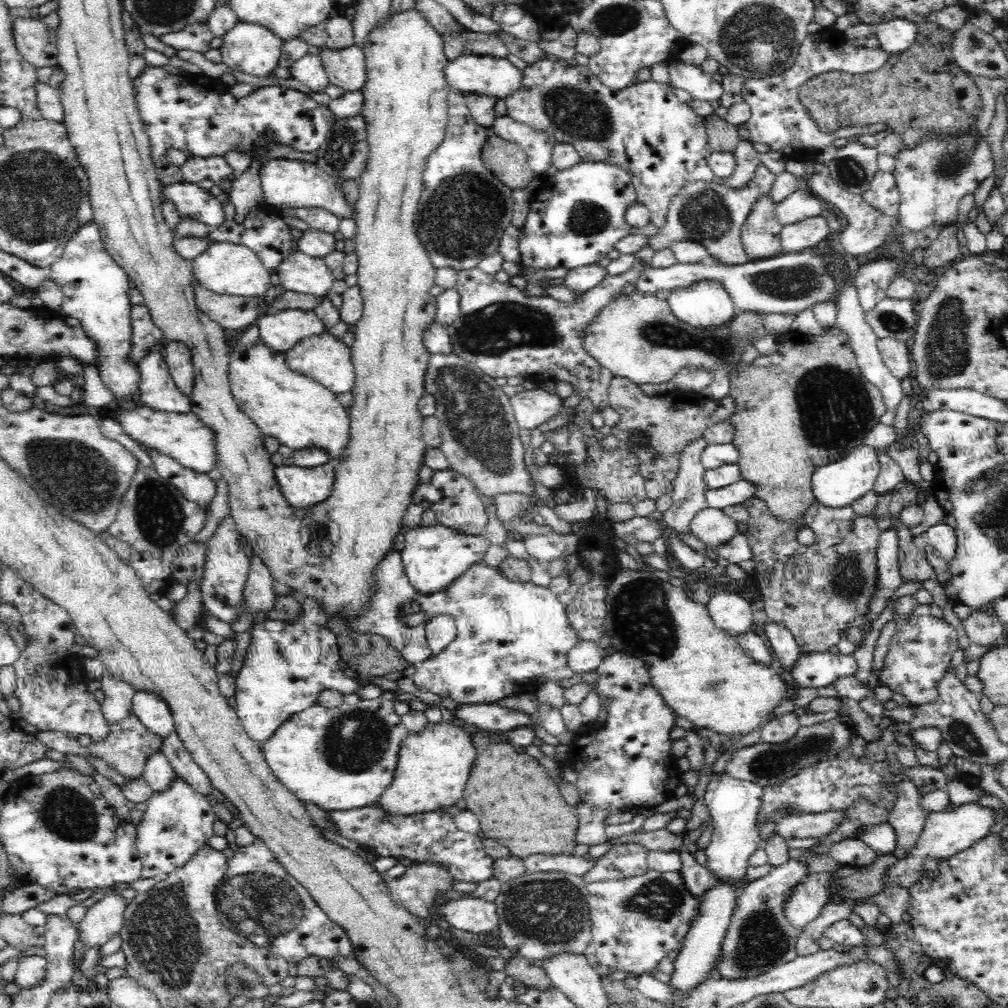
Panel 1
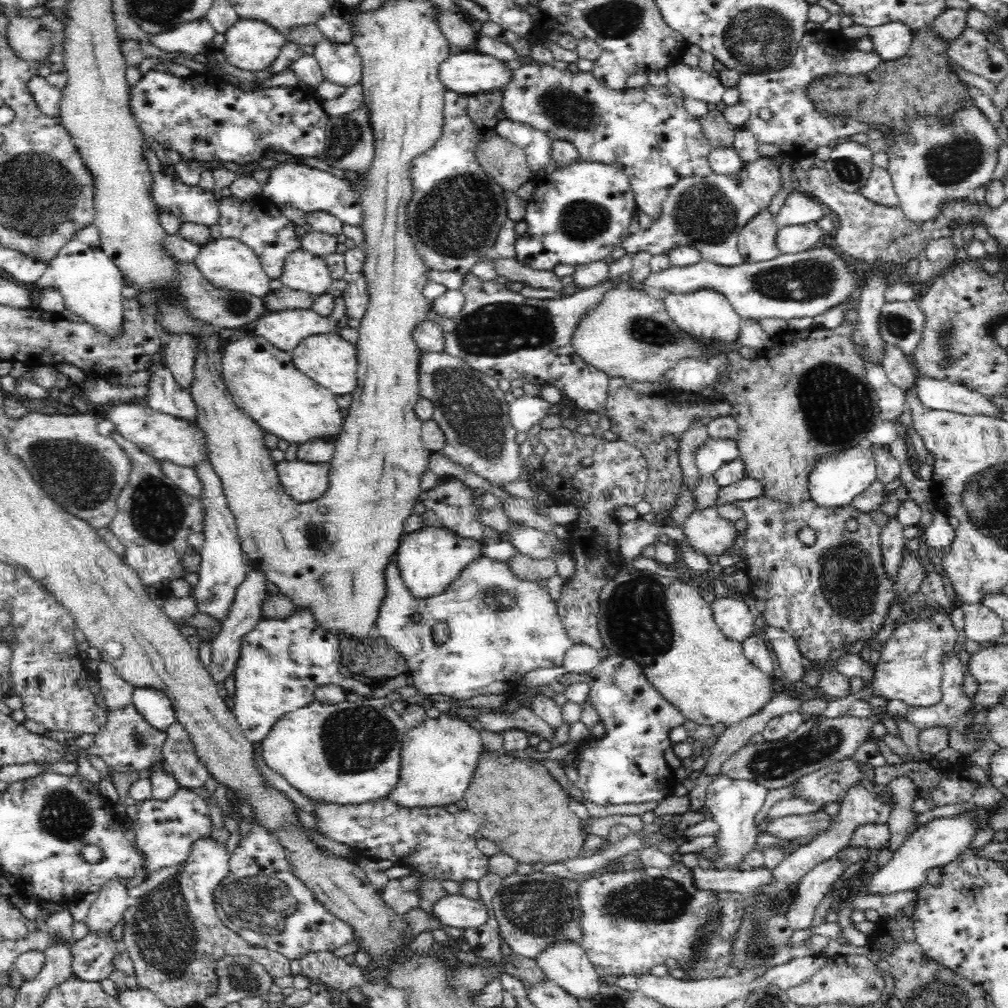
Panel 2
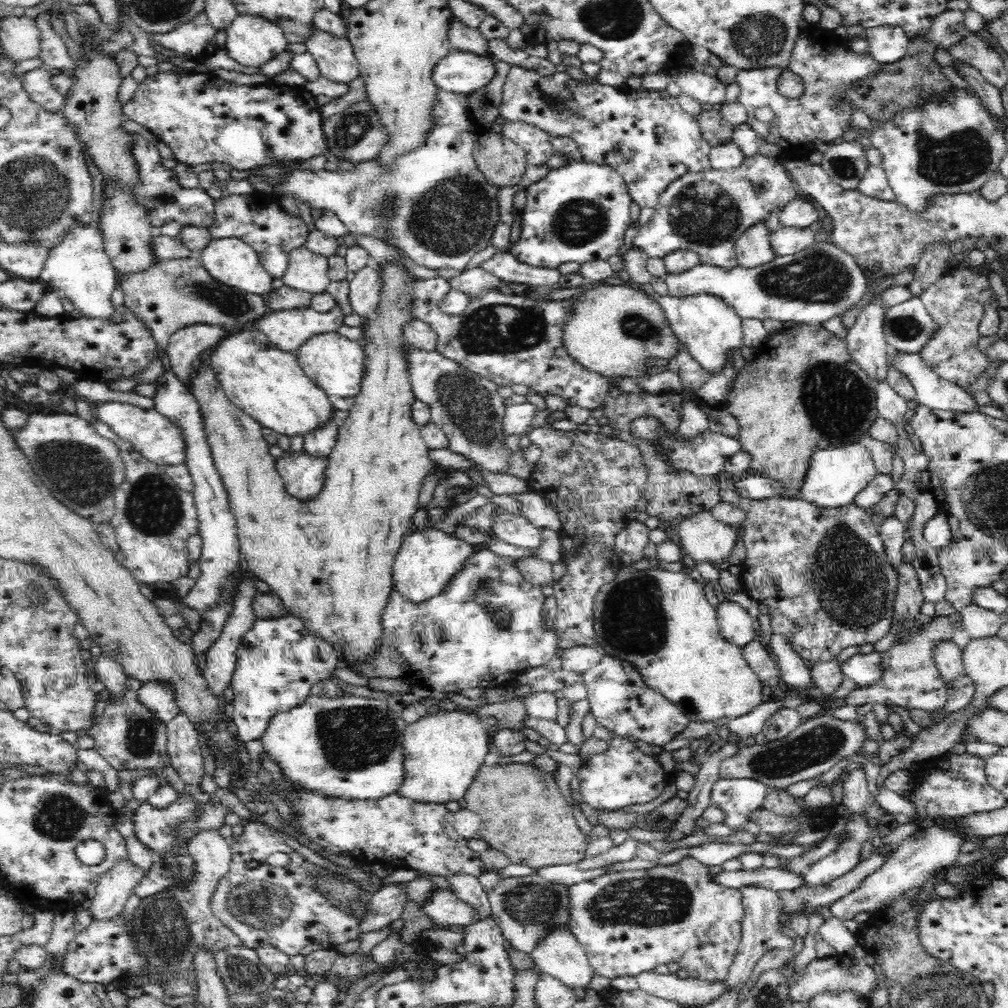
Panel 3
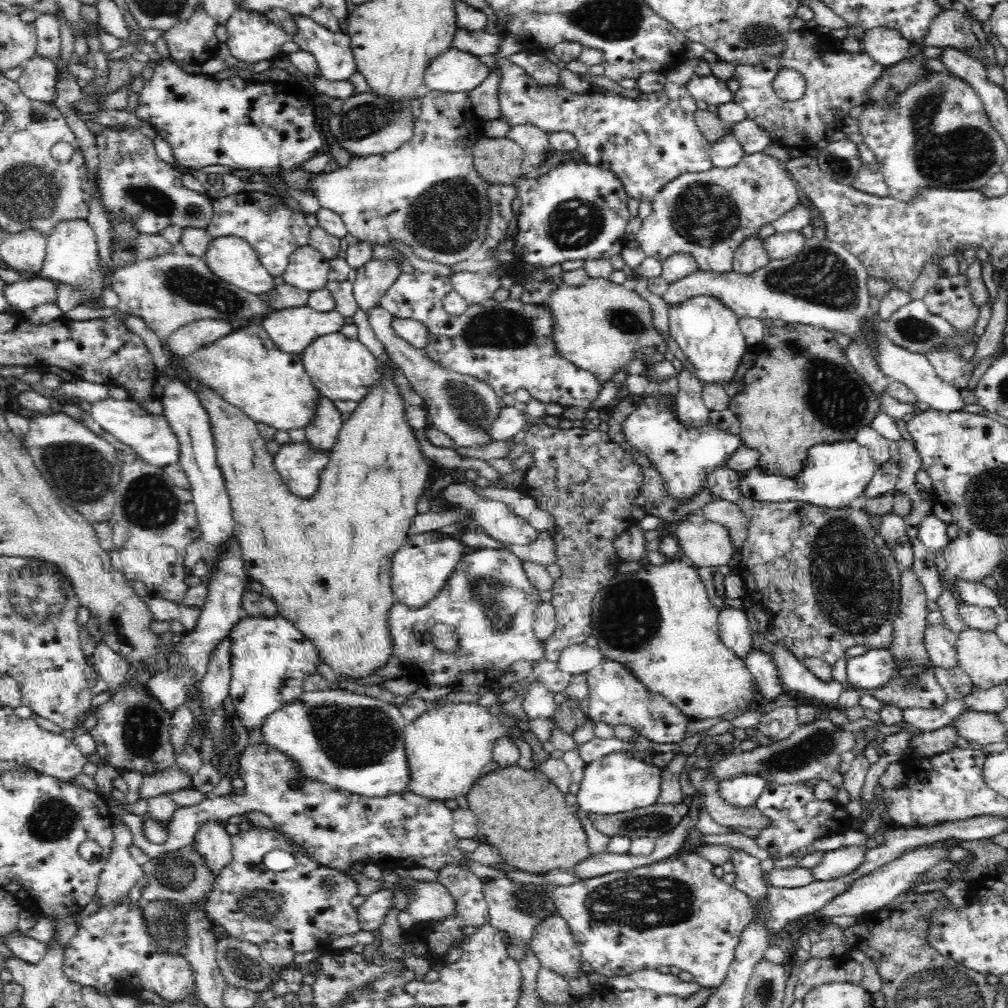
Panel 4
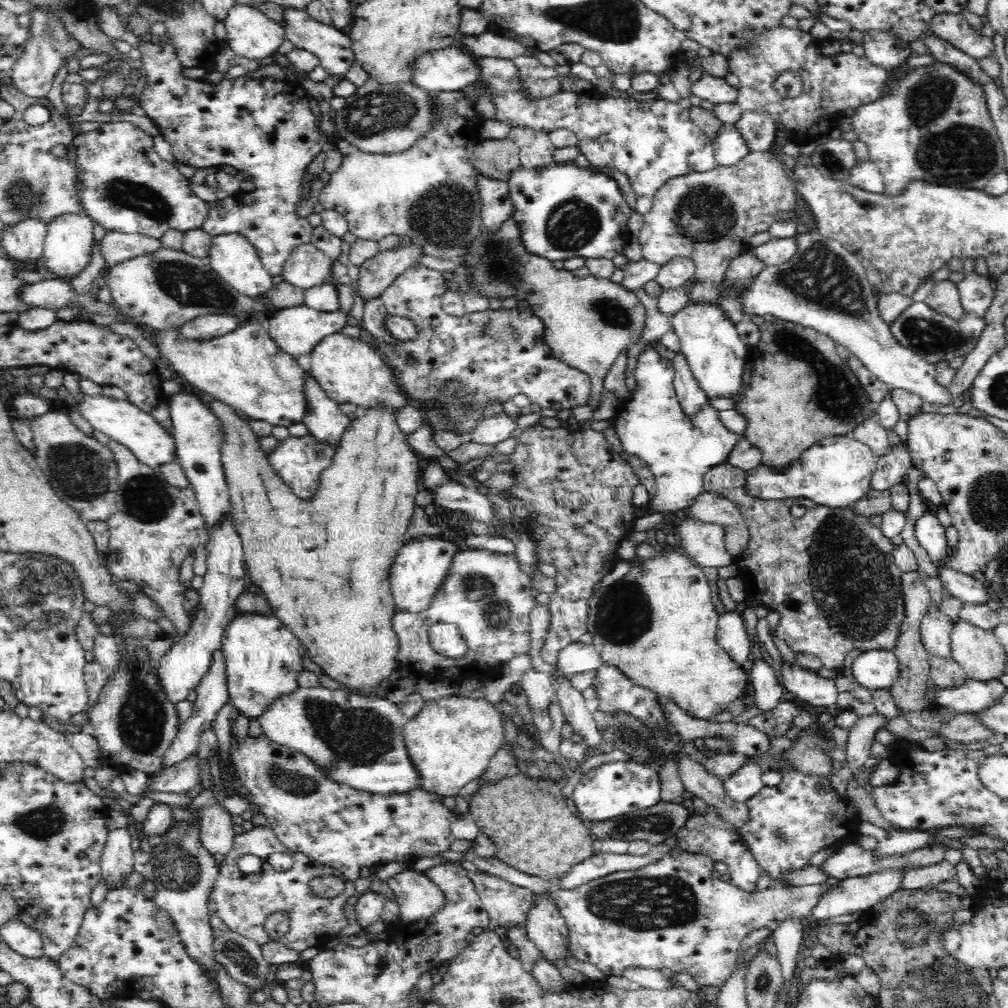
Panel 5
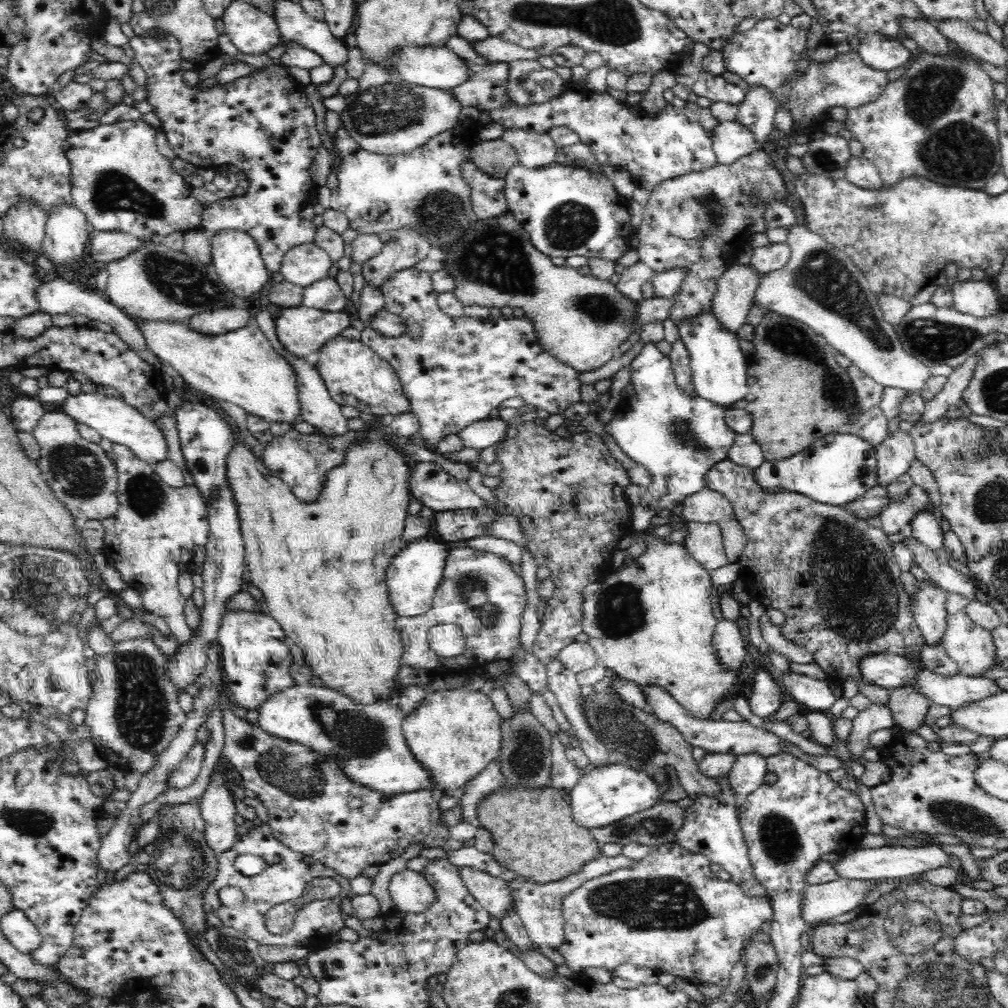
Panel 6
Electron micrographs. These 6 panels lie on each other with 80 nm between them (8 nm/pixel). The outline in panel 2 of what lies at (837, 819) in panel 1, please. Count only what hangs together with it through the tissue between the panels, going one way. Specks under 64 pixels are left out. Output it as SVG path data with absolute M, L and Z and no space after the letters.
M820 809L817 812L802 814L801 816L774 818L769 822L766 832L778 839L791 840L807 836L814 839L826 832L832 821L832 816L827 814L824 809Z

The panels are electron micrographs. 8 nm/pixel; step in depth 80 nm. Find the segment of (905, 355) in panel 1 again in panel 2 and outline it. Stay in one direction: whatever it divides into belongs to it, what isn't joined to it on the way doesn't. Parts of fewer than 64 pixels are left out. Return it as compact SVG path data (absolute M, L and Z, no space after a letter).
M886 343L882 367L890 382L897 388L904 392L910 392L912 388L915 388L915 381L917 380L915 370L909 364L909 356L898 346Z

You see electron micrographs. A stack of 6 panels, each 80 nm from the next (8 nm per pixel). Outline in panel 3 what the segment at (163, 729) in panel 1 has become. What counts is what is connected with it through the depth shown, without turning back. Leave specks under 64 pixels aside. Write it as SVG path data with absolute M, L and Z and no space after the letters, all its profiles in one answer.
M146 682L136 690L136 700L149 708L159 722L168 723L174 720L179 712L171 684L163 682Z

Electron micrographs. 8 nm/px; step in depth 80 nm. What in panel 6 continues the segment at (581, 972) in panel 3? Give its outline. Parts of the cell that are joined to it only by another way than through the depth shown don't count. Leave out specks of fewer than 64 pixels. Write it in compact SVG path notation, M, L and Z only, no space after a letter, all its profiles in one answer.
M603 853L596 860L584 864L577 873L566 876L564 880L550 882L549 884L538 884L532 882L511 881L509 888L513 893L514 908L518 916L522 919L523 926L526 927L527 934L532 942L539 946L548 946L552 950L558 951L560 944L564 941L564 917L560 908L562 900L573 892L576 888L585 884L588 880L593 880L609 872L614 872L622 868L629 868L635 864L634 860L618 854L618 856L605 856Z

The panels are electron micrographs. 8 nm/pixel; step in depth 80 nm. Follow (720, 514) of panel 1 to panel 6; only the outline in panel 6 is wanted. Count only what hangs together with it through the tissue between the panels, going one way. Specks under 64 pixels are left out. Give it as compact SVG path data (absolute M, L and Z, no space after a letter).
M687 521L685 527L688 535L683 545L696 562L699 562L707 571L722 568L729 563L719 524Z

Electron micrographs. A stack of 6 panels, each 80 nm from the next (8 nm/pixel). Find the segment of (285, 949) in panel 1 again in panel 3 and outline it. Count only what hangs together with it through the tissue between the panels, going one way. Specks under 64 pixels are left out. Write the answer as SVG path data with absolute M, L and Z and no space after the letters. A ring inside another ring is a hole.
M249 821L249 823L244 823L244 833L242 836L238 837L230 837L227 838L228 843L230 844L232 850L232 859L231 866L229 867L229 871L224 874L223 878L218 882L216 891L212 896L210 901L210 909L212 909L212 913L216 915L224 925L226 925L234 934L238 935L238 938L242 940L243 944L246 945L250 949L257 950L260 946L270 945L274 946L278 951L284 952L286 957L302 955L306 957L310 952L314 952L314 950L321 949L335 949L338 944L344 944L344 942L350 942L350 940L354 940L359 937L358 935L358 926L360 926L361 920L356 918L349 910L340 910L335 904L332 904L322 893L318 892L318 887L316 887L316 878L320 873L323 873L324 868L320 868L314 864L308 862L308 860L304 860L304 858L293 850L284 842L284 837L277 830L271 830L268 825L264 825L260 821ZM275 853L286 853L288 857L290 857L290 862L288 862L288 866L271 866L268 862L268 856L271 856Z

